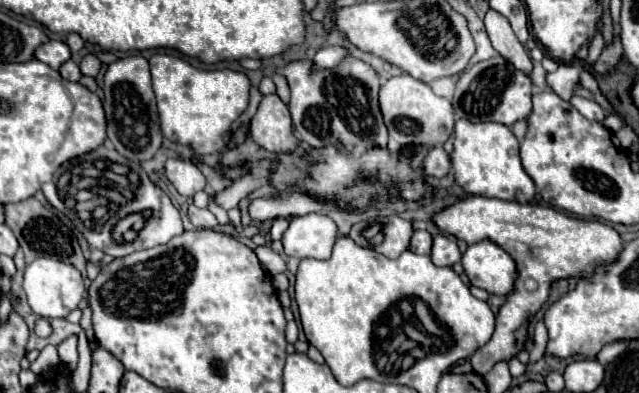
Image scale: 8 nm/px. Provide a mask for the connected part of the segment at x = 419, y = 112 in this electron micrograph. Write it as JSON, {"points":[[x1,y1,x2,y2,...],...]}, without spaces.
{"points":[[403,73,387,79,379,89,379,107,389,133,389,139,399,145,443,145,453,133,453,107,447,99,433,93,433,89]]}

